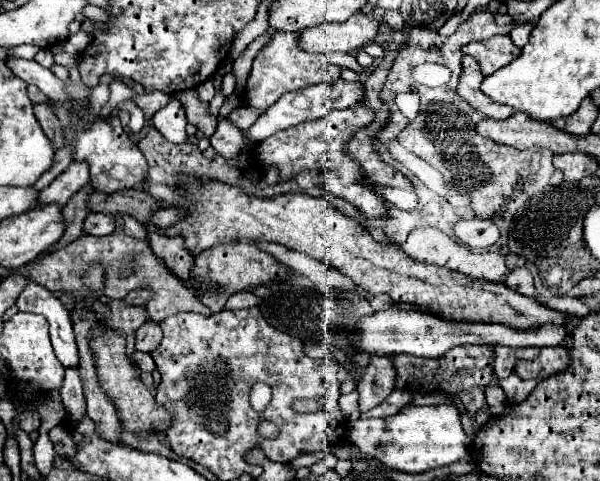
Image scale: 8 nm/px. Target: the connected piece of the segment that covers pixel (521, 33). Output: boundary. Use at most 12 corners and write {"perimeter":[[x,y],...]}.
{"perimeter":[[531,22],[515,24],[509,32],[513,44],[523,48],[533,28]]}

